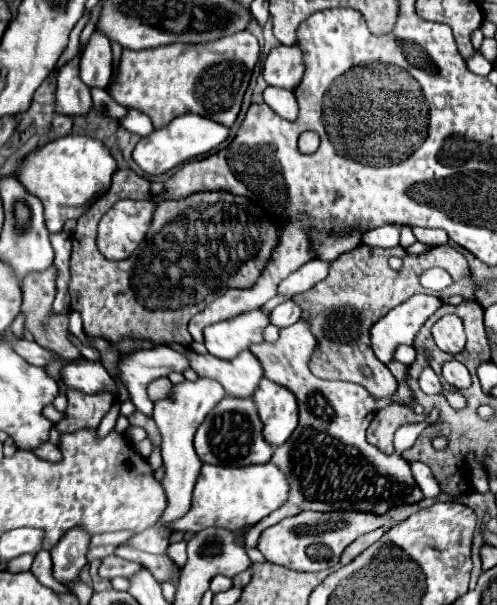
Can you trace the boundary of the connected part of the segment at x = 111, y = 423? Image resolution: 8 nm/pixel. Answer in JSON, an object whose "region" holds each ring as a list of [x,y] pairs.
{"region":[[[114,404],[114,408],[104,416],[104,420],[102,420],[102,424],[98,426],[98,438],[104,438],[104,436],[108,436],[112,430],[114,430],[114,426],[116,426],[116,418],[118,418],[118,410],[116,410],[116,404]]]}

